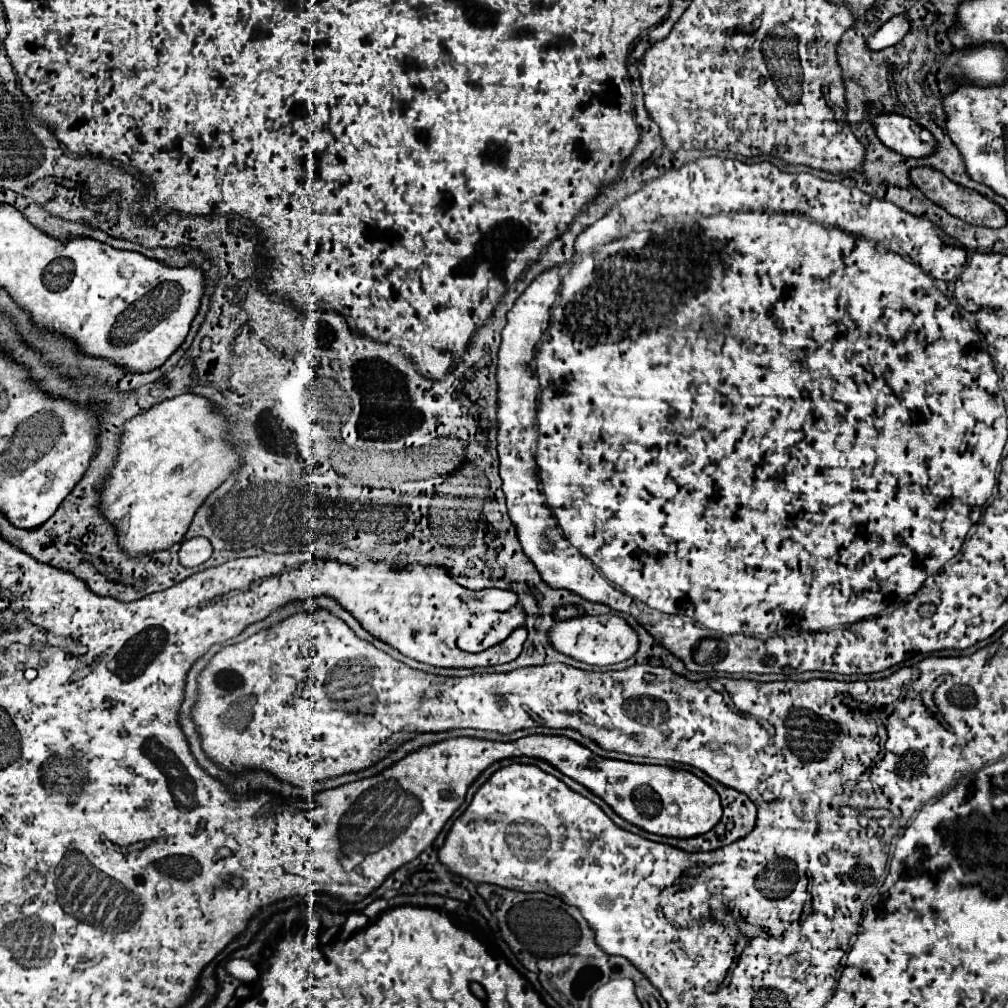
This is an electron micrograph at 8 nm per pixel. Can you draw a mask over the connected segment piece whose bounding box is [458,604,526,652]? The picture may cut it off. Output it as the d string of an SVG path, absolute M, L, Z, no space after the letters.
M516 604L512 610L506 612L494 612L494 610L474 612L460 634L458 644L466 652L482 652L488 646L502 642L504 638L508 638L512 630L524 624L526 624L526 616L520 604Z

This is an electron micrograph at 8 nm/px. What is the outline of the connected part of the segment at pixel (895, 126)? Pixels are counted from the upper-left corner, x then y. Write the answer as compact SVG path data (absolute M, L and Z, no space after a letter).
M880 114L872 124L882 144L906 158L924 158L936 152L936 138L908 116Z

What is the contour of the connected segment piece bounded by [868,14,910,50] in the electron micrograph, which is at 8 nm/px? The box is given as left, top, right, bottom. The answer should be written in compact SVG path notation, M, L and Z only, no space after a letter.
M898 14L890 18L874 36L868 38L868 48L870 50L882 50L888 46L898 44L906 34L910 32L910 22L906 14Z

